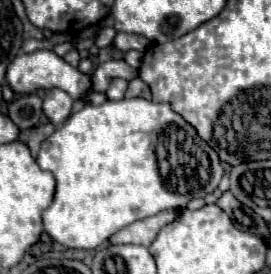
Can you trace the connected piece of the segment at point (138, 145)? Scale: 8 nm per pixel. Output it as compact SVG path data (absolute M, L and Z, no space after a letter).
M142 97L106 101L102 105L84 105L72 113L40 147L38 165L56 177L52 205L42 213L46 233L70 249L96 249L126 225L152 217L166 209L184 209L194 197L214 193L224 169L218 153L184 121L168 103L154 103Z

